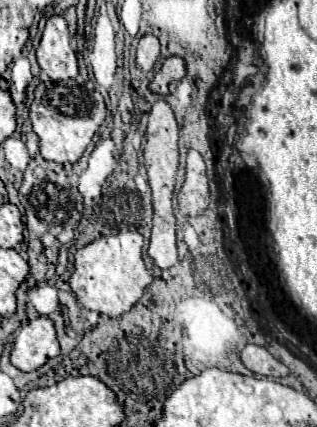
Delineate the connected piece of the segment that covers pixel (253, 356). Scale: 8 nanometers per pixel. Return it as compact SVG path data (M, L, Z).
M245 345L241 351L241 361L247 369L265 377L287 377L291 373L279 359L259 345Z

